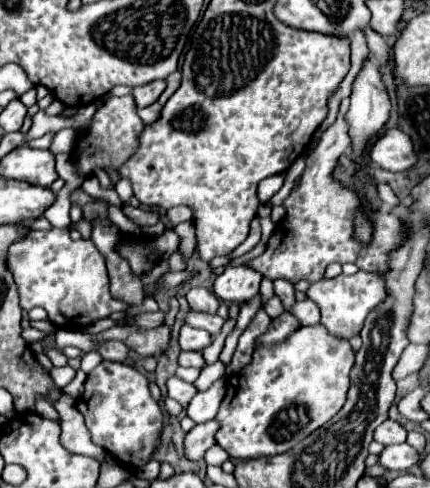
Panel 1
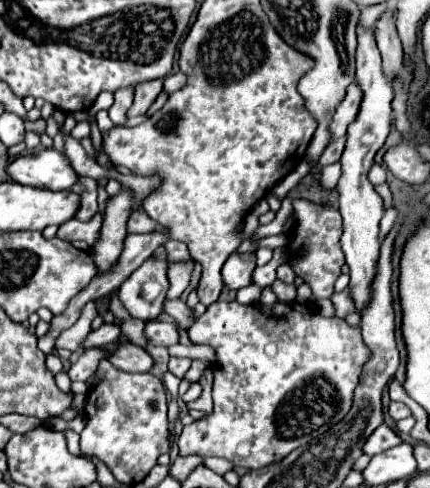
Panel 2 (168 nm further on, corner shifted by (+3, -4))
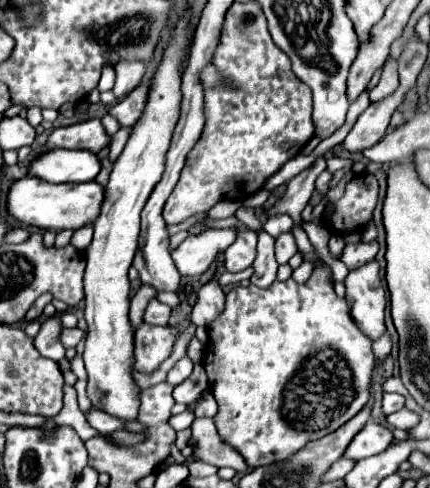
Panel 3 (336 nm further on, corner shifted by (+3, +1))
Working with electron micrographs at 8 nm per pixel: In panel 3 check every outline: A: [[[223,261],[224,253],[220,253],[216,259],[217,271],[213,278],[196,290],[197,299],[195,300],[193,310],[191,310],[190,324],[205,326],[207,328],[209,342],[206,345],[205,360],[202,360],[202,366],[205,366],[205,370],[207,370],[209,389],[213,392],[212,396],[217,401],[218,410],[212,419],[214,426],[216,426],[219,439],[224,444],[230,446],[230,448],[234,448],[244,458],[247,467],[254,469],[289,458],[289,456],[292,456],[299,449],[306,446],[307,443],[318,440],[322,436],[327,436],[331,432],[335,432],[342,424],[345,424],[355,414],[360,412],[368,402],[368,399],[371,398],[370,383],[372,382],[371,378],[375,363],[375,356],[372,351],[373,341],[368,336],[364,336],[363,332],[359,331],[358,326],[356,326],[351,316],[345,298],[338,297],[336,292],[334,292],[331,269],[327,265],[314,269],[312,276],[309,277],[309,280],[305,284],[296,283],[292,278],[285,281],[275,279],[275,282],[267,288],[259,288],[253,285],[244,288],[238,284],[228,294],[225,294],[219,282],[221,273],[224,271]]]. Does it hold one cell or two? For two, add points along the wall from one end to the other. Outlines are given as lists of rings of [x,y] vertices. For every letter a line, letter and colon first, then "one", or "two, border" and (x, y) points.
A: two, border (226, 294), (222, 310), (206, 327)

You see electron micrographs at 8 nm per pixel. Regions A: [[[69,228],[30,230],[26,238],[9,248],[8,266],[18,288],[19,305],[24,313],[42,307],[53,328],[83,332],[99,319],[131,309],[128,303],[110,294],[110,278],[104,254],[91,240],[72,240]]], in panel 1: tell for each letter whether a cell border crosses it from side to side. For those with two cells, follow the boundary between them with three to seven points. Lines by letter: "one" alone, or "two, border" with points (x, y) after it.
A: one

